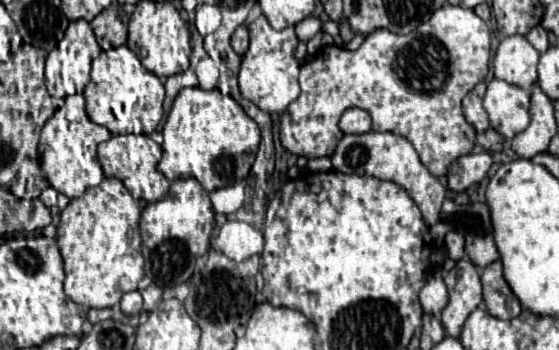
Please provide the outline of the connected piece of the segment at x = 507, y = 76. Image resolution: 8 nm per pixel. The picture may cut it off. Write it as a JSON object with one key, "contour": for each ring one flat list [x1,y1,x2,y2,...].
{"contour":[[506,36,494,54,494,76,508,84,530,90,536,82,536,66,540,54,524,36]]}

